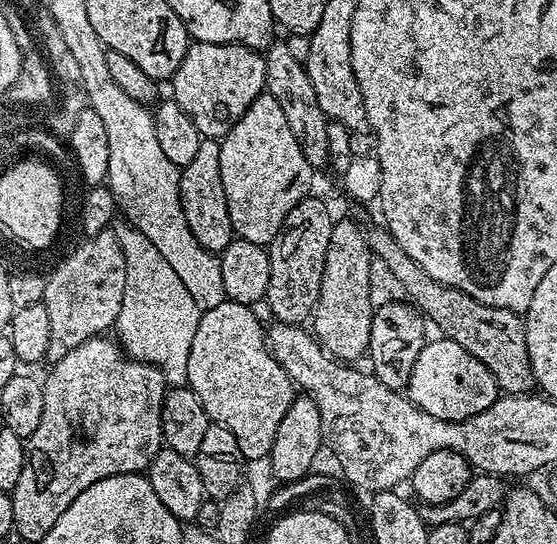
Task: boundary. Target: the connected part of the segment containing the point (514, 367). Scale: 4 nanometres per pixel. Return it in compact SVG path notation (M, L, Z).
M378 223L370 230L368 228L365 236L370 254L378 260L386 259L388 271L397 278L398 283L407 293L406 298L421 311L432 326L434 324L440 330L438 332L444 338L455 341L457 345L463 346L467 353L471 353L477 360L482 361L483 365L486 365L488 371L495 377L498 388L504 394L528 394L534 388L535 380L533 370L530 367L530 353L527 351L526 327L524 318L518 312L483 305L482 302L475 301L473 297L463 293L462 290L445 286L427 276L427 273L424 273L423 269L415 261L412 261L407 253L404 253L399 243L395 241L394 235L383 223Z

